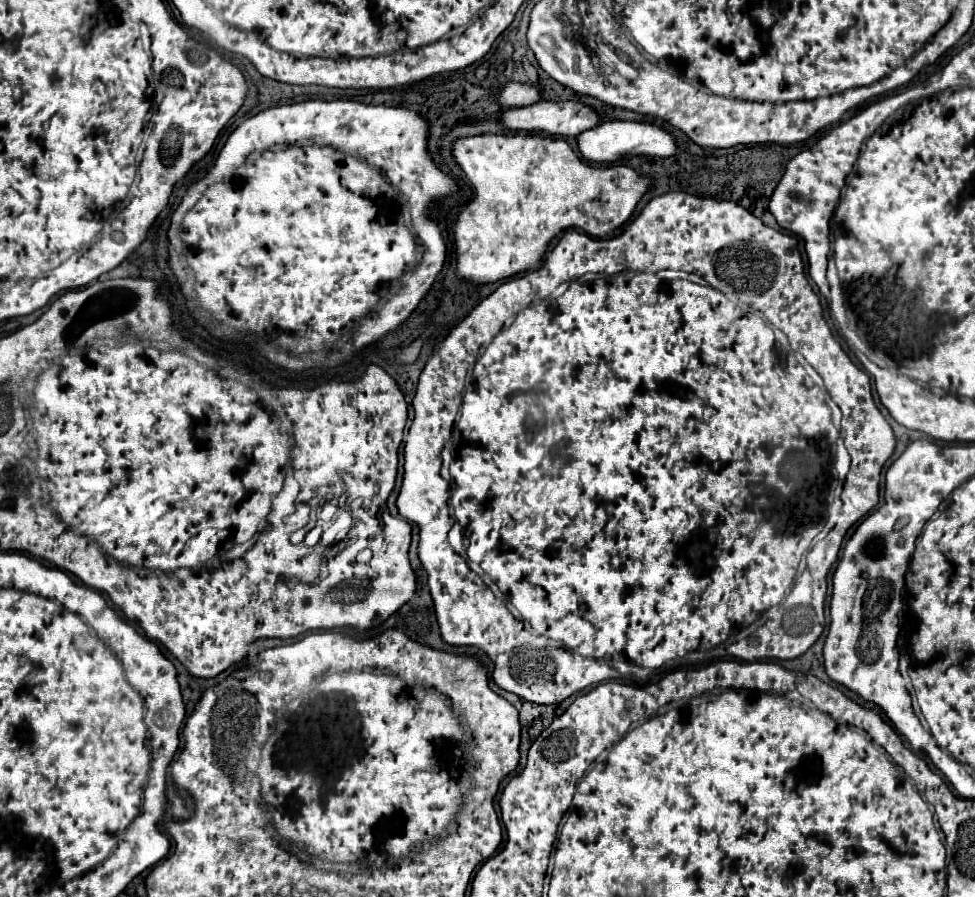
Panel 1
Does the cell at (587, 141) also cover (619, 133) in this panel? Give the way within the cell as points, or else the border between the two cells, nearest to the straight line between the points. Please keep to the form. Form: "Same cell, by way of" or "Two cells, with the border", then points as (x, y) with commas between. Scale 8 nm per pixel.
Same cell, by way of (603, 136)

